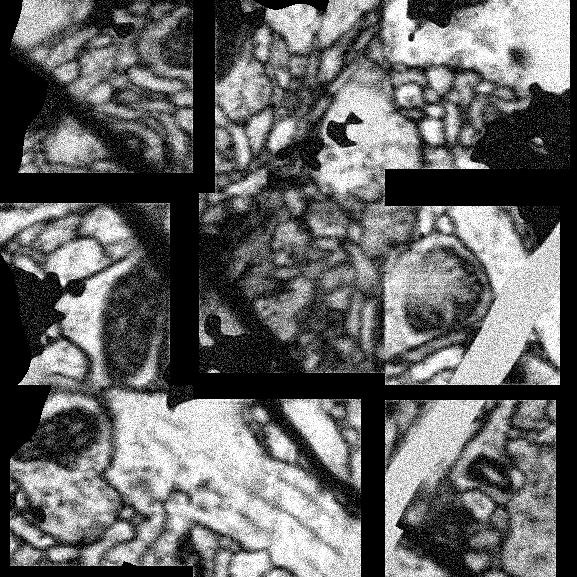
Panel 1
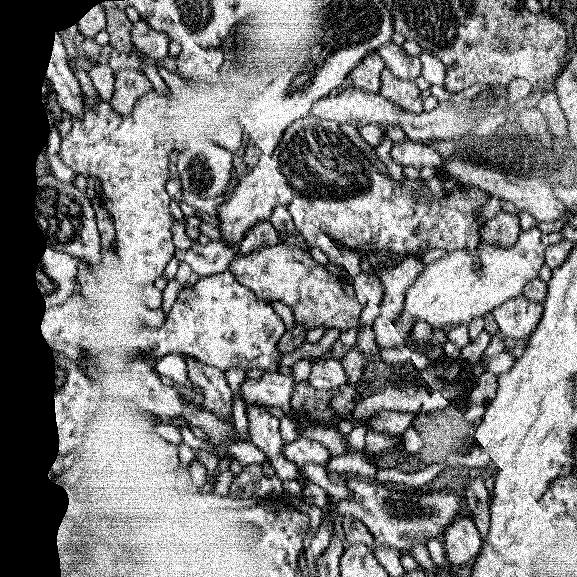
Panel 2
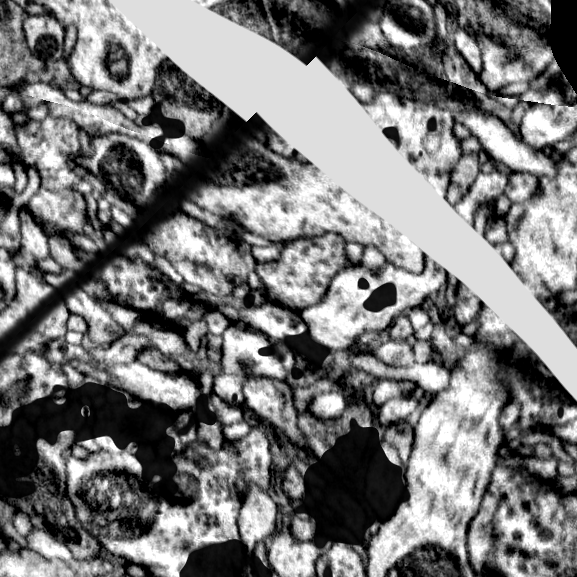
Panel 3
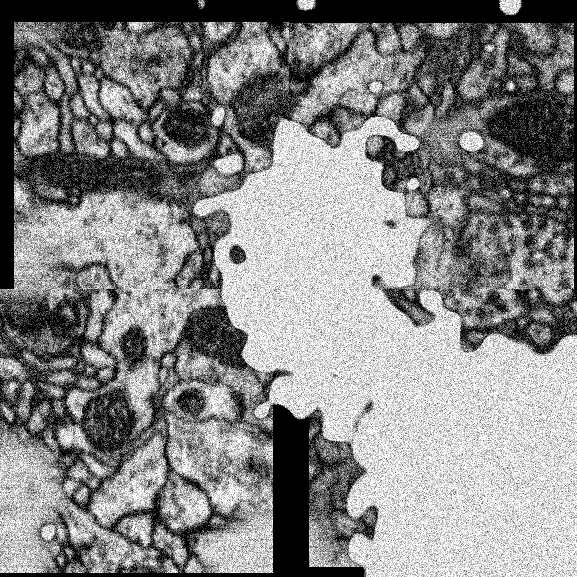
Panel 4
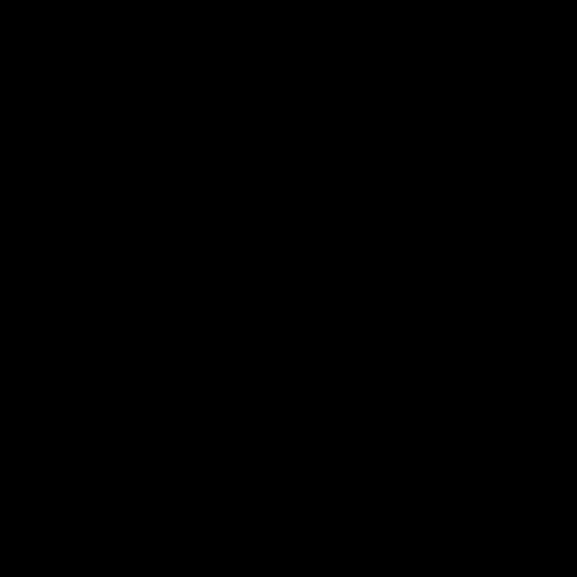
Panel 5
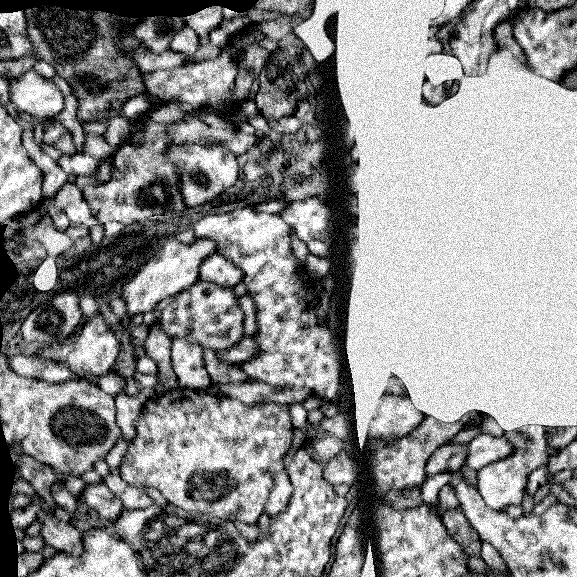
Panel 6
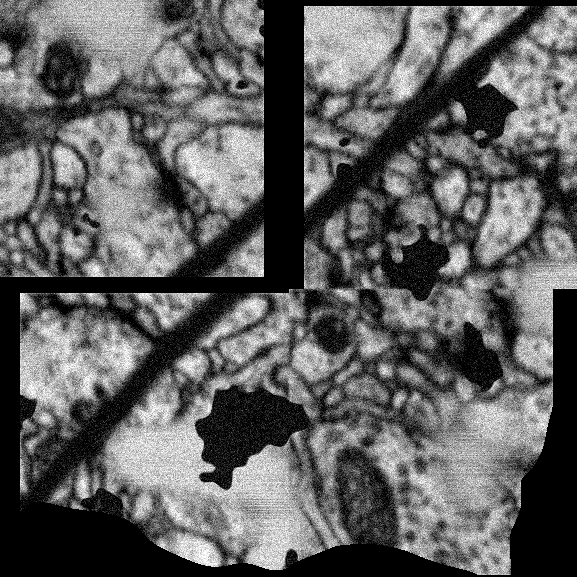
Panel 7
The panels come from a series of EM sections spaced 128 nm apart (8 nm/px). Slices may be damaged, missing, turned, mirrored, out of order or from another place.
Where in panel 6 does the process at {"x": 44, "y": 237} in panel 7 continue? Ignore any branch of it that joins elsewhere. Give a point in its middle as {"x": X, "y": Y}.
{"x": 187, "y": 356}

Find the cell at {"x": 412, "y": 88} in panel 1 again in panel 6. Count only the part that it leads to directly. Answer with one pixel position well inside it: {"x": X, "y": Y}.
{"x": 215, "y": 270}

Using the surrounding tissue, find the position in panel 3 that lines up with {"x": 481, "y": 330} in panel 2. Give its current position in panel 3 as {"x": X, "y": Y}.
{"x": 420, "y": 313}

